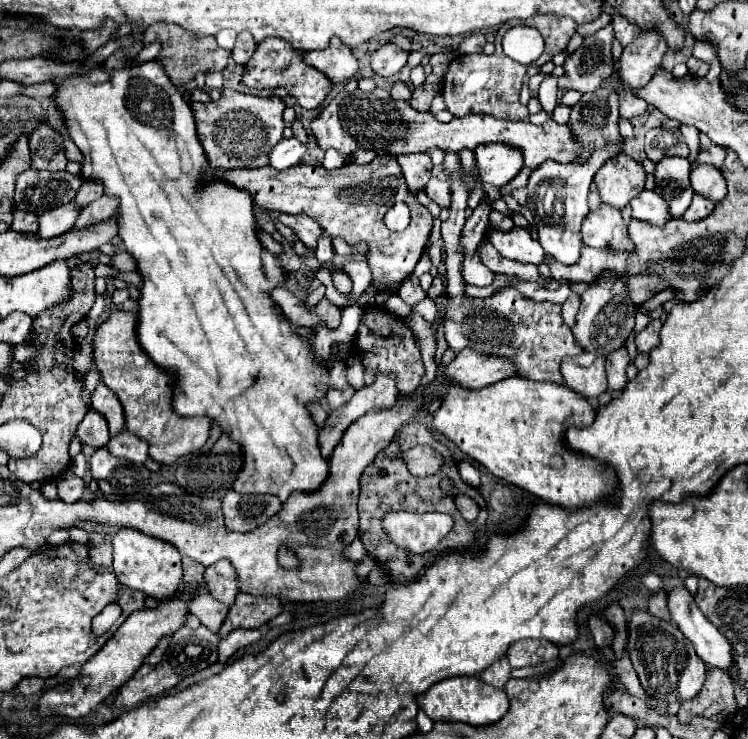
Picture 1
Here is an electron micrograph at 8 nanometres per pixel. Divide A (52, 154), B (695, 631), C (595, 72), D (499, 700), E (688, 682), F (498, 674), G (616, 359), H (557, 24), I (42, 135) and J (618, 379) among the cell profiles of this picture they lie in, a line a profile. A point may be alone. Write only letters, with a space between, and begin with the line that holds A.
A I
B
C
D
E
F
G J
H

